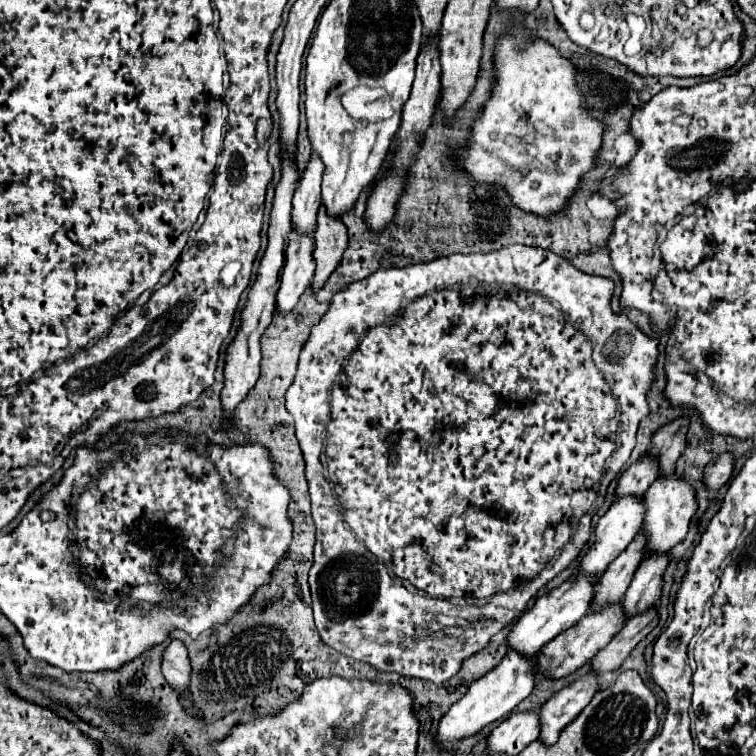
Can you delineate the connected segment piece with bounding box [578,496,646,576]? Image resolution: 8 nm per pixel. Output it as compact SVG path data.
M620 496L610 510L598 520L596 524L596 542L588 548L586 556L582 558L582 564L578 568L580 574L604 574L604 570L608 568L610 562L616 560L616 556L630 544L630 540L634 540L634 536L642 530L642 512L646 508L642 508L642 496Z

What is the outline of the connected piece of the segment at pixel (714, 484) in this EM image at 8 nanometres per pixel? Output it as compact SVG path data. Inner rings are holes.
M722 452L722 456L710 460L710 464L704 468L704 484L712 492L720 490L732 476L734 470L734 456L730 452Z

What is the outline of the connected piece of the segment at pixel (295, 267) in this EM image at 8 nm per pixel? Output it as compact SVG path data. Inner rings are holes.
M292 228L286 246L282 284L276 294L278 312L288 314L294 308L304 290L312 284L314 268L314 240L310 236L298 236L298 232Z

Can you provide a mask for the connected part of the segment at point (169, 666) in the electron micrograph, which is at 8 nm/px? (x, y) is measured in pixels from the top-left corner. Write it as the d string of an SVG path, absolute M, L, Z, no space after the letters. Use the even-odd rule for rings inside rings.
M172 640L170 646L166 648L164 660L162 660L162 672L164 672L166 680L182 696L188 696L186 686L190 682L190 662L188 662L188 656L186 656L186 648L178 640Z

